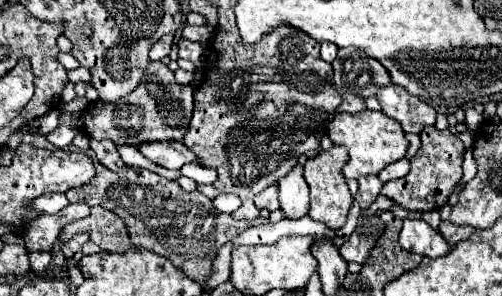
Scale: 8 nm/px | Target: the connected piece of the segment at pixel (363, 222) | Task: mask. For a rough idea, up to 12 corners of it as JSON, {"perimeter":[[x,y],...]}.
{"perimeter":[[361,215],[339,247],[351,263],[363,263],[385,231],[375,215]]}

